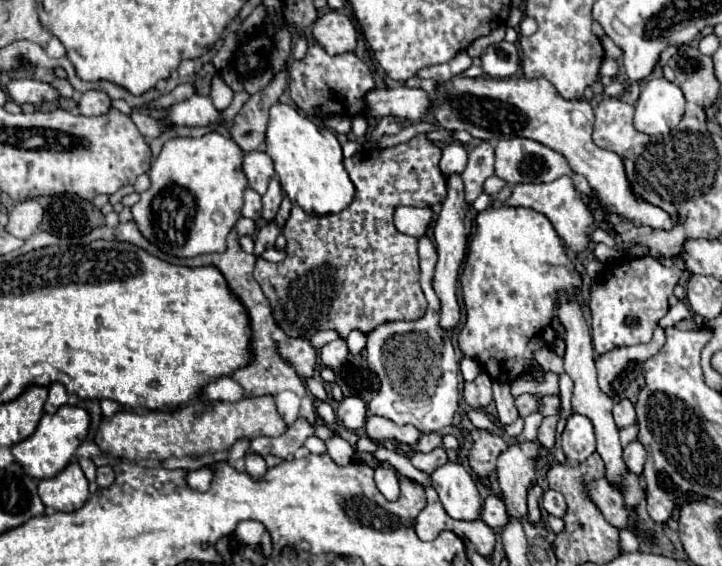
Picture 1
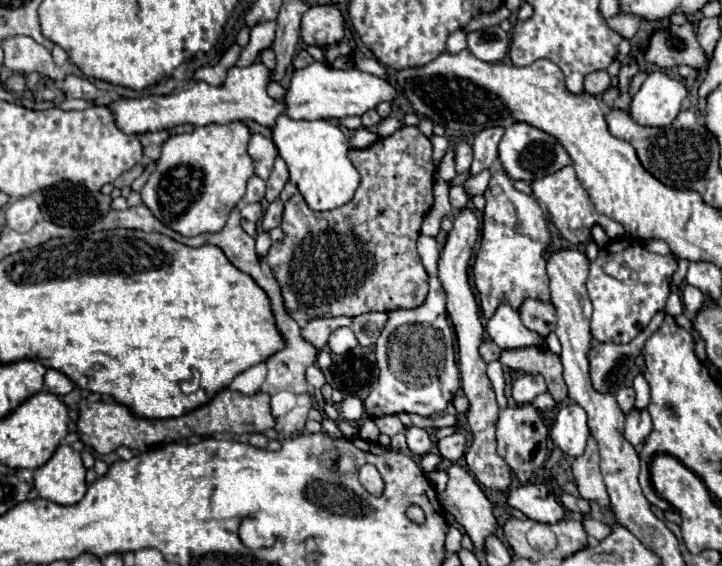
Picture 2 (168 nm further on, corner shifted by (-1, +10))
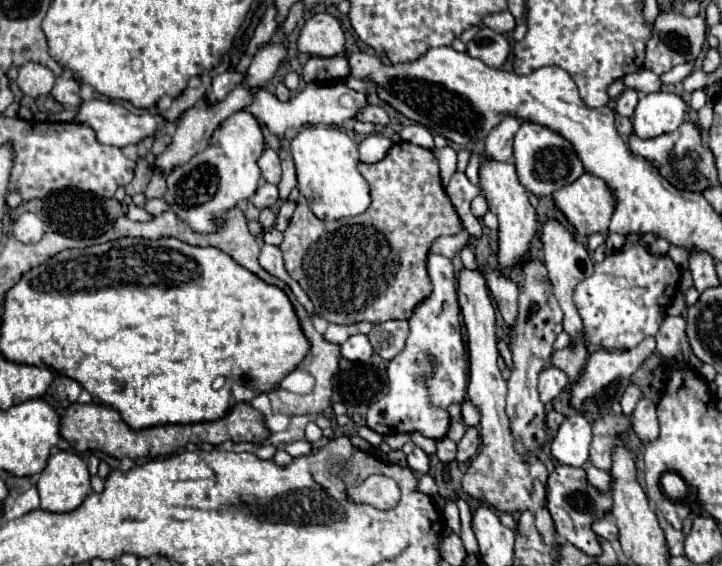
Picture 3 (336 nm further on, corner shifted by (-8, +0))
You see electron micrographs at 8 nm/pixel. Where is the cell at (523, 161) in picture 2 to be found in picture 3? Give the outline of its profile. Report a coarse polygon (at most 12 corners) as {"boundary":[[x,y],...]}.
{"boundary":[[525,121],[513,157],[521,185],[537,197],[585,169],[569,141]]}

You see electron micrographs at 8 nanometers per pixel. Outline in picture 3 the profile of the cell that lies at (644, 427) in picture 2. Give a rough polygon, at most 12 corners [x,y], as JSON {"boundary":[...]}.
{"boundary":[[641,397],[631,427],[641,443],[659,437],[655,405]]}

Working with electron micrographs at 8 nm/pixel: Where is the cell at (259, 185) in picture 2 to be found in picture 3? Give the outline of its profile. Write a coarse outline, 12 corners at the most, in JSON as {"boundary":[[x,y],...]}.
{"boundary":[[261,183],[251,201],[257,209],[275,205],[279,195],[271,183]]}

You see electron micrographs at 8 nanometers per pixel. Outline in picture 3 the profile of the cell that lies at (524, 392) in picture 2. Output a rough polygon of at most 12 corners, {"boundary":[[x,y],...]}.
{"boundary":[[553,365],[543,369],[537,385],[543,403],[553,401],[567,377]]}

